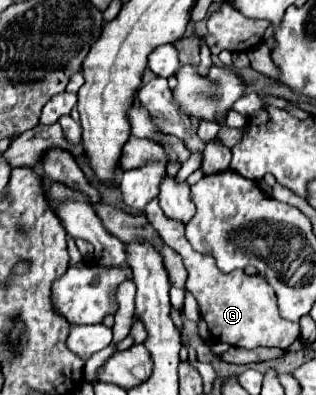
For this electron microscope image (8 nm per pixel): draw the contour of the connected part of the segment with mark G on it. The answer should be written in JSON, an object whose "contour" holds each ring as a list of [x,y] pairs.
{"contour":[[[153,198],[145,206],[145,216],[151,222],[151,226],[159,232],[163,242],[183,258],[183,264],[189,272],[185,288],[197,298],[201,318],[207,322],[211,338],[215,342],[227,342],[231,346],[239,346],[239,348],[247,348],[247,350],[259,348],[259,346],[287,350],[299,338],[299,324],[281,318],[277,300],[275,300],[275,292],[263,276],[259,276],[259,274],[247,276],[243,270],[233,270],[231,274],[219,272],[213,256],[195,252],[193,246],[187,242],[185,226],[181,222],[167,218],[161,212],[157,198]]]}

